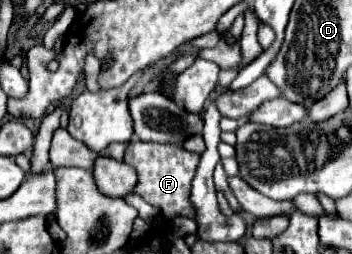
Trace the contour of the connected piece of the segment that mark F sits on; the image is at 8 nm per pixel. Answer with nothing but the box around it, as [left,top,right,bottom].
[125,140,199,220]

